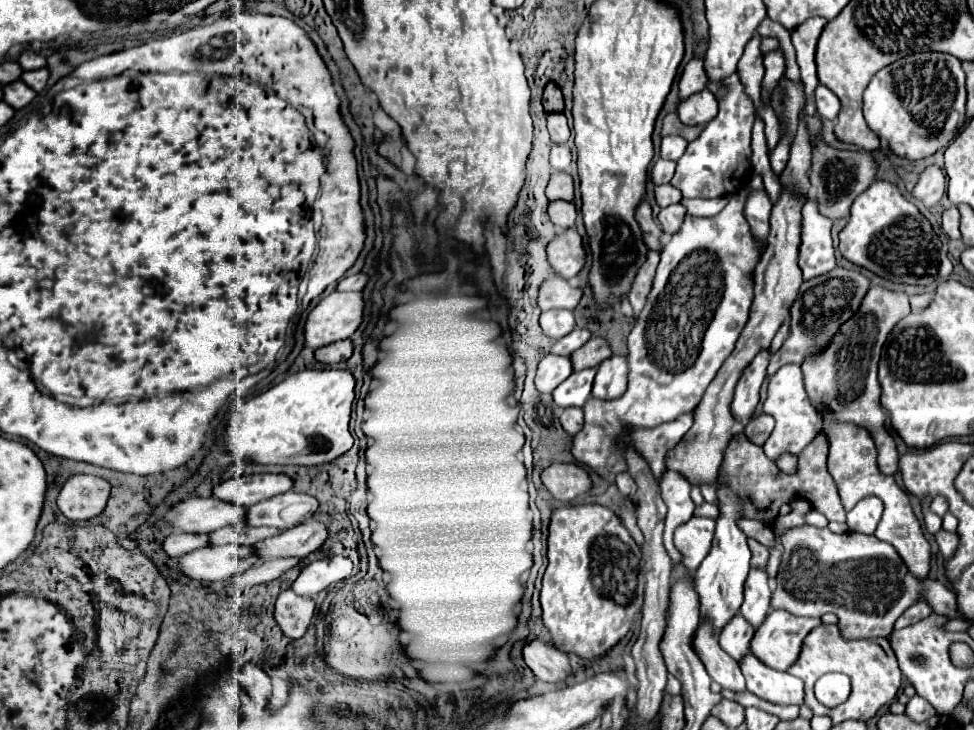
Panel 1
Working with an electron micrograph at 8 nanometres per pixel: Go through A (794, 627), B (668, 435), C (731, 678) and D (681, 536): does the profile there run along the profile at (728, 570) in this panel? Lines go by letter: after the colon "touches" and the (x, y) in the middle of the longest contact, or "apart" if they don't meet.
A: apart
B: apart
C: touches (711, 627)
D: touches (710, 546)

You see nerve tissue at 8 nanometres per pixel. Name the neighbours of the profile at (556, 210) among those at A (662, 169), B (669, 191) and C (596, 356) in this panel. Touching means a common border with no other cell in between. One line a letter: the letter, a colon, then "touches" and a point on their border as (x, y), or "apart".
A: apart
B: apart
C: apart

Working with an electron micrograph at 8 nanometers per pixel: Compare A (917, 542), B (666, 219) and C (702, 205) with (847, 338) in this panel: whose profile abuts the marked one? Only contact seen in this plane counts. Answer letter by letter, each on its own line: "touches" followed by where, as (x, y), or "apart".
A: touches (872, 441)
B: apart
C: apart

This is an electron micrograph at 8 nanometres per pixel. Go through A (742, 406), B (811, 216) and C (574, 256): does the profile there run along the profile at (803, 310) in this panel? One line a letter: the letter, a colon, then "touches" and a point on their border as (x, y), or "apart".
A: touches (767, 366)
B: touches (822, 274)
C: apart

